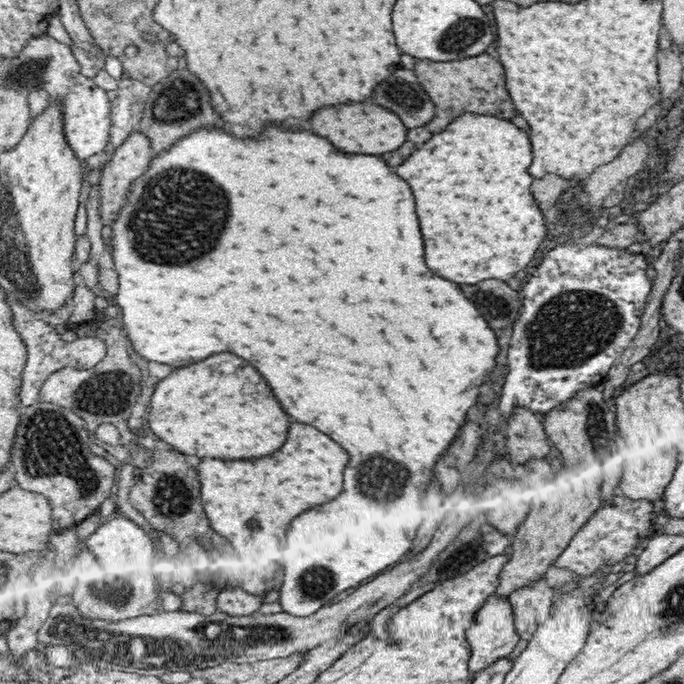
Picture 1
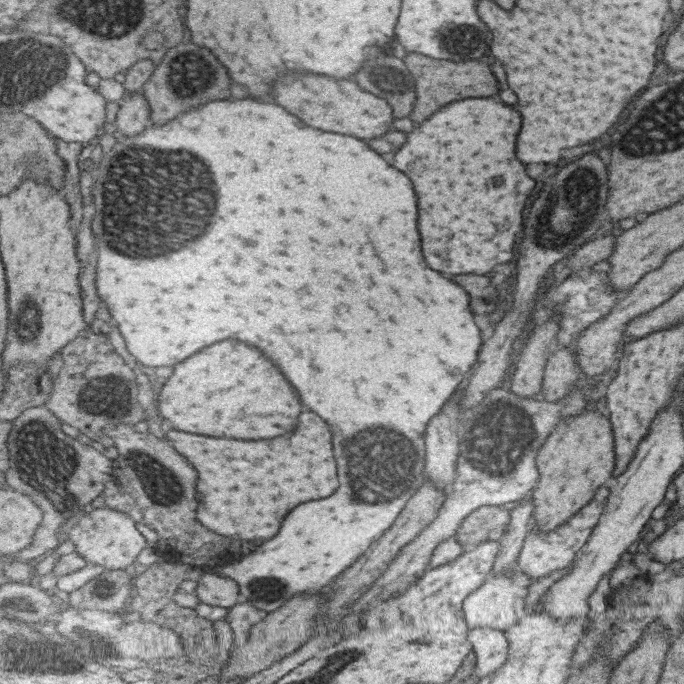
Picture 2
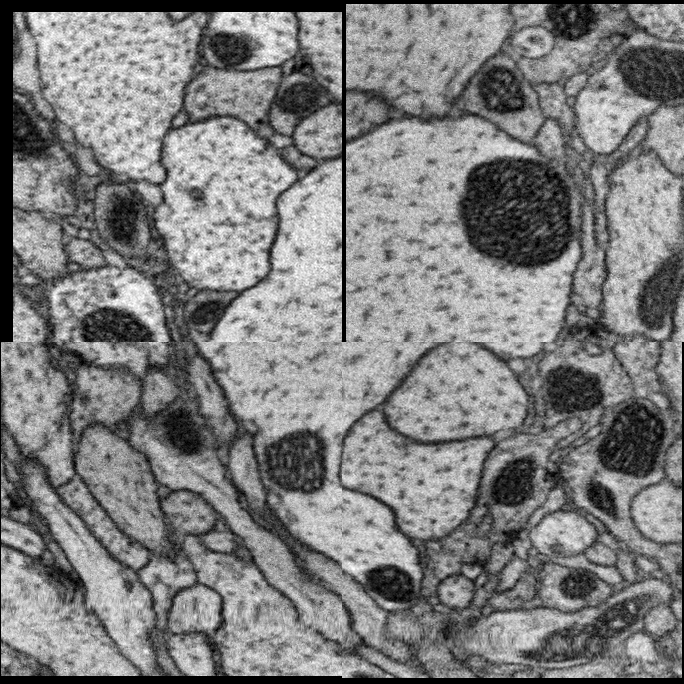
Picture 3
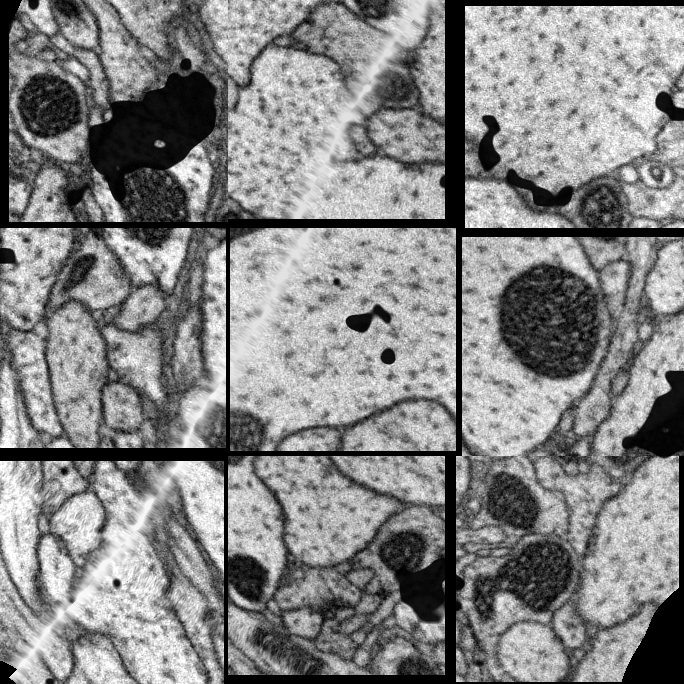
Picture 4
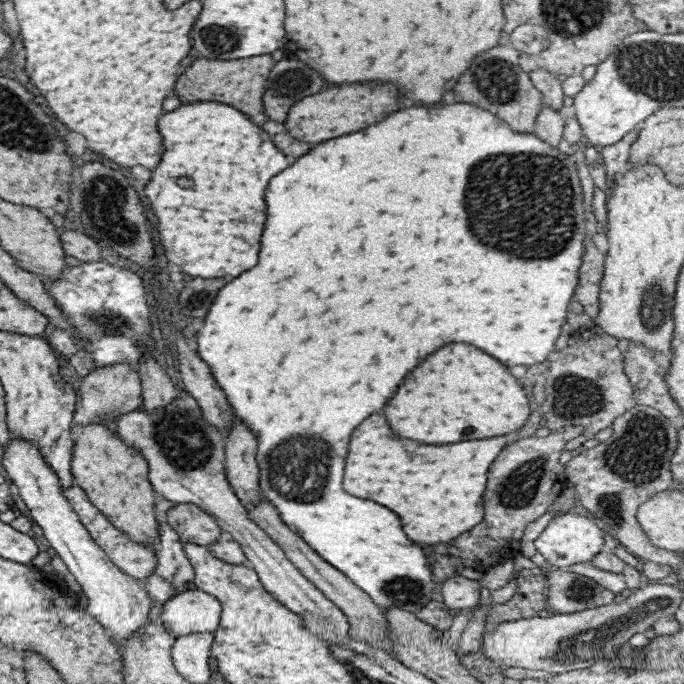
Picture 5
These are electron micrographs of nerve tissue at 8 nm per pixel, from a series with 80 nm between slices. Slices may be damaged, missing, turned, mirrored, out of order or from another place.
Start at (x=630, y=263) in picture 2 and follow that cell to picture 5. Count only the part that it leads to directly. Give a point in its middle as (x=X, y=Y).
(x=23, y=232)

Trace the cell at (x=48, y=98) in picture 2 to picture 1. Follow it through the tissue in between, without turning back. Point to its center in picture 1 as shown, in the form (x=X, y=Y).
(x=48, y=65)

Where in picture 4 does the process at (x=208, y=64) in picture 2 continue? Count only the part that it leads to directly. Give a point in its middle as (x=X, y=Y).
(x=598, y=209)

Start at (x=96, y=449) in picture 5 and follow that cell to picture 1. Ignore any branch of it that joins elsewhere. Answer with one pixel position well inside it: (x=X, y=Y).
(x=561, y=505)

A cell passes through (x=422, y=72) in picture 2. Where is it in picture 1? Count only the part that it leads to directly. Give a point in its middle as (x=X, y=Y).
(x=477, y=85)

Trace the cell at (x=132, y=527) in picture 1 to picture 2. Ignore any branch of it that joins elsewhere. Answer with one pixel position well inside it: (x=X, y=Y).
(x=109, y=538)

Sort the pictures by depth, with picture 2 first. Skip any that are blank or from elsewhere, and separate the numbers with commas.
2, 5, 3, 4, 1

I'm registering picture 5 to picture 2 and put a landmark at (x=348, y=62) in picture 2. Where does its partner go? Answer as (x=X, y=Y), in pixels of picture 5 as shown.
(x=335, y=62)

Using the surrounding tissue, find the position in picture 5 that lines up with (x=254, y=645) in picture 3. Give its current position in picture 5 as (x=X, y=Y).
(x=253, y=654)

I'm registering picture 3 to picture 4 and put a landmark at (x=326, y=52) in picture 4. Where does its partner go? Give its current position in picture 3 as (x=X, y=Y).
(x=217, y=116)

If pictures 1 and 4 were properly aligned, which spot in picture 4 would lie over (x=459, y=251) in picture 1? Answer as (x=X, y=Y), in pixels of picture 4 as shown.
(x=268, y=187)

